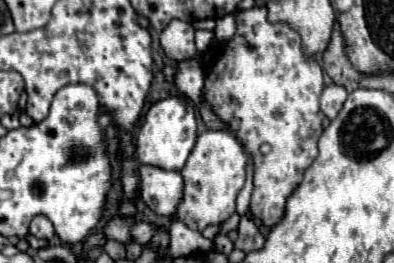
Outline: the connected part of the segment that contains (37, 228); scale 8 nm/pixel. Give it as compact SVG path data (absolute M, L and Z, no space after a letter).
M37 215L37 217L33 217L33 221L31 221L29 233L31 233L33 237L37 237L37 239L51 239L51 237L55 235L55 229L53 229L53 225L51 225L51 221L49 221L47 217Z

